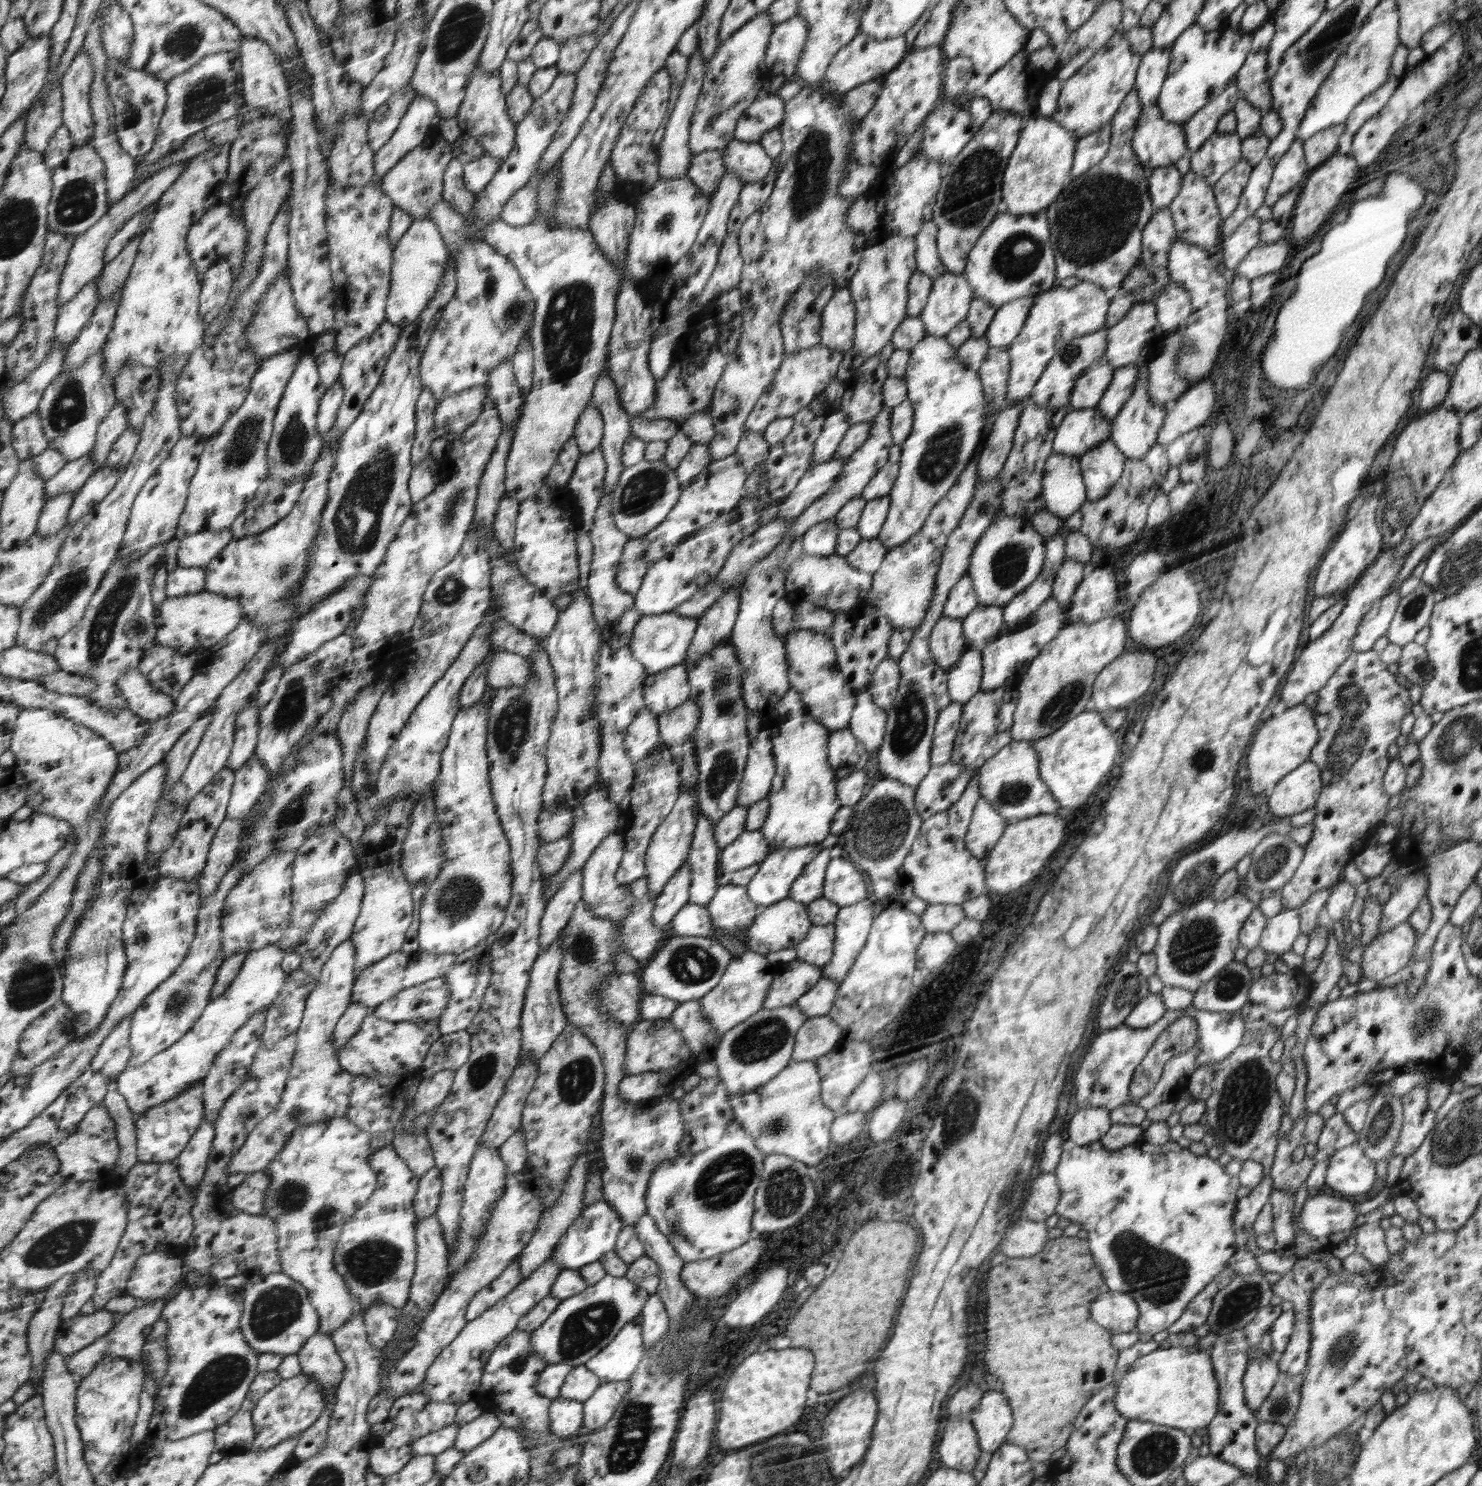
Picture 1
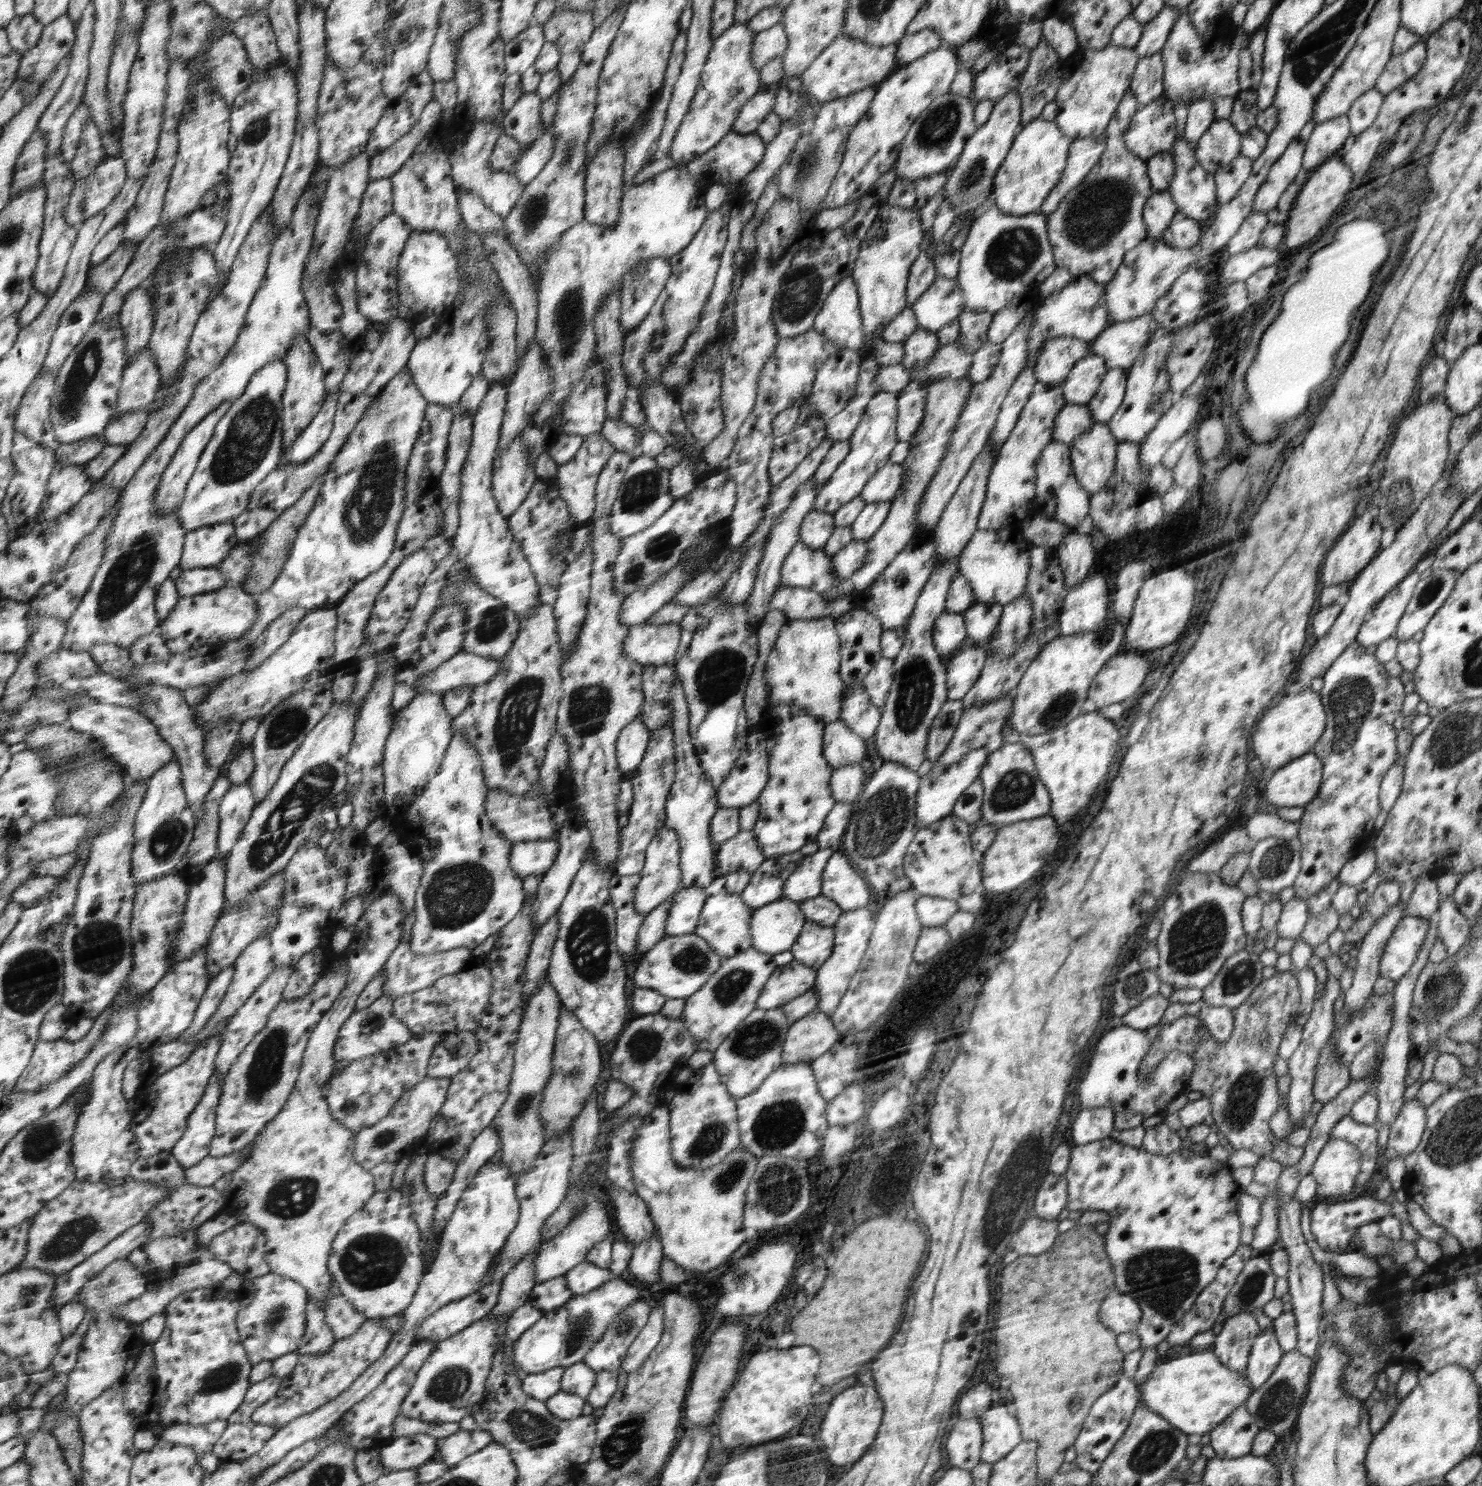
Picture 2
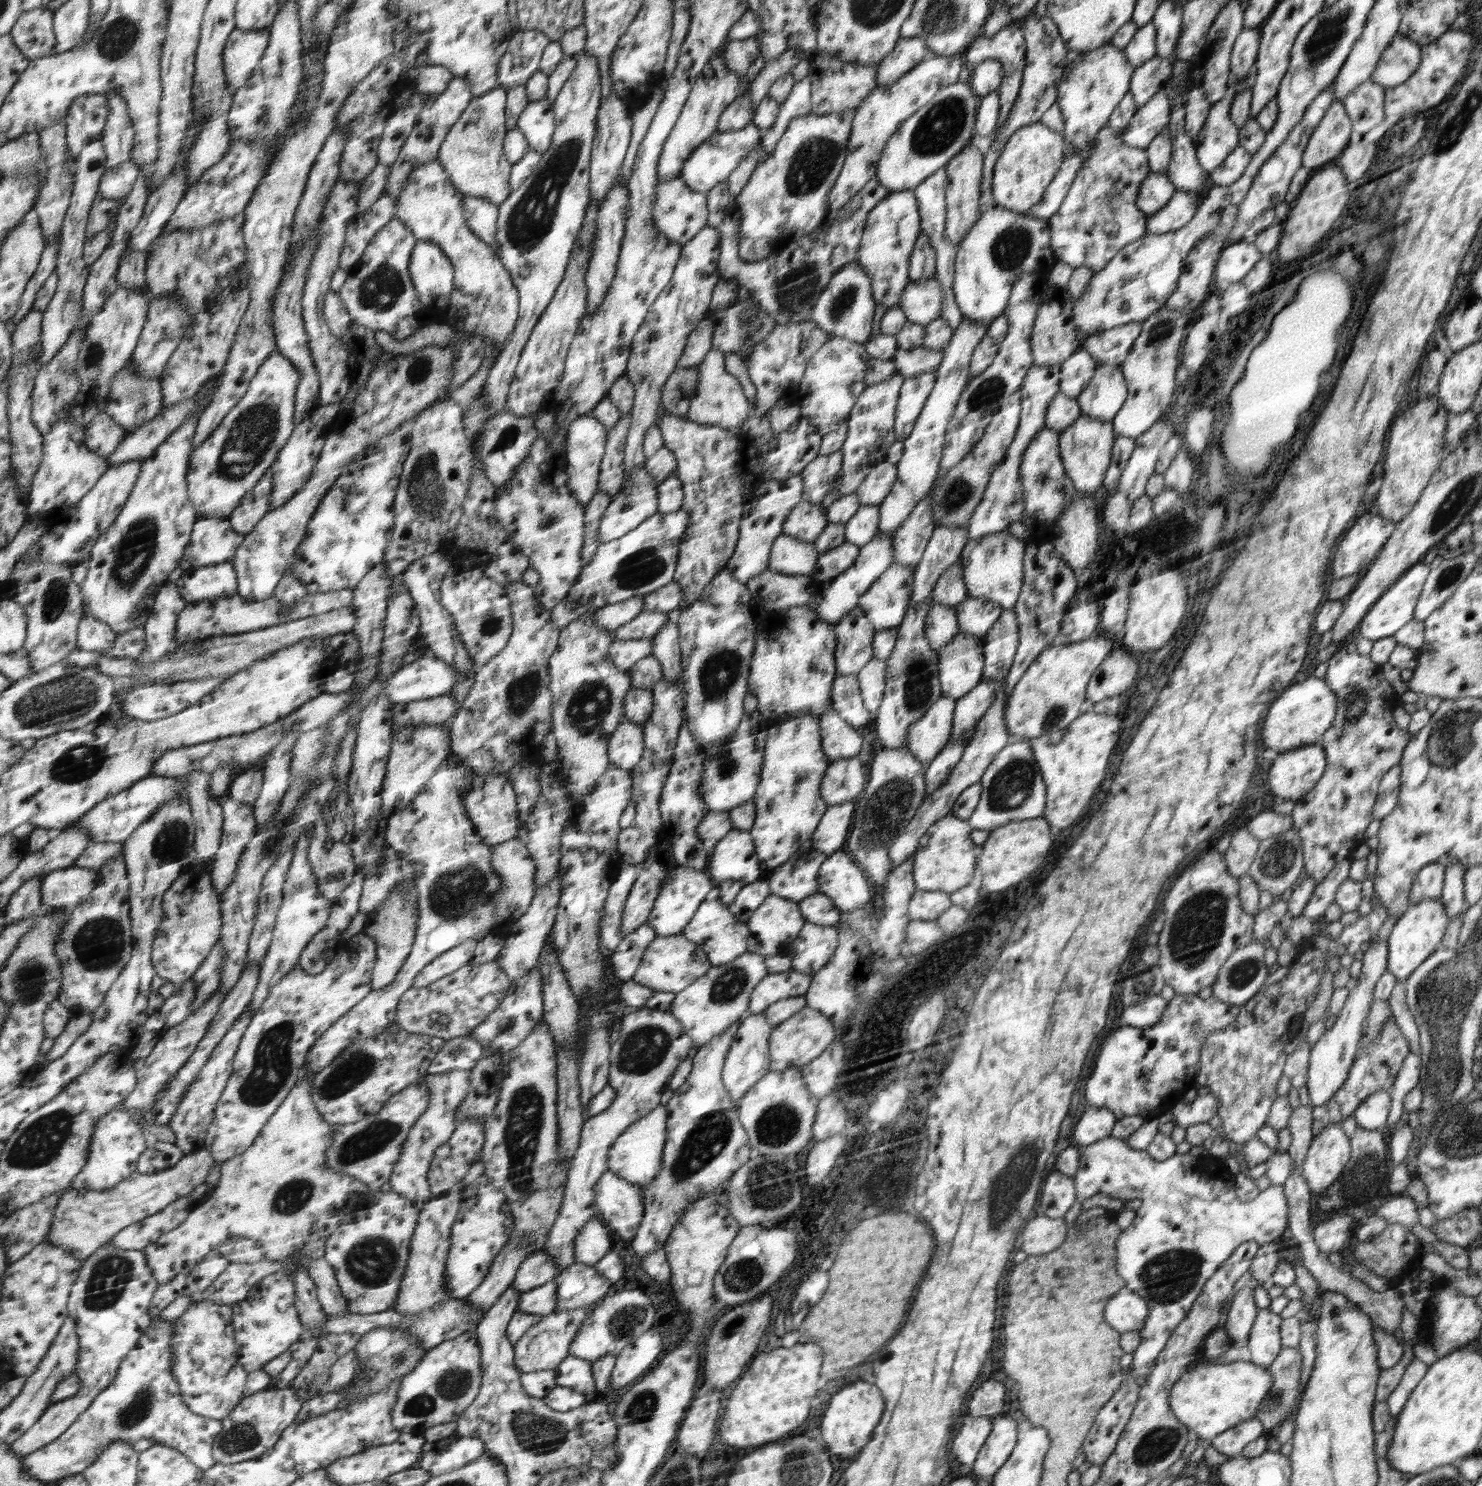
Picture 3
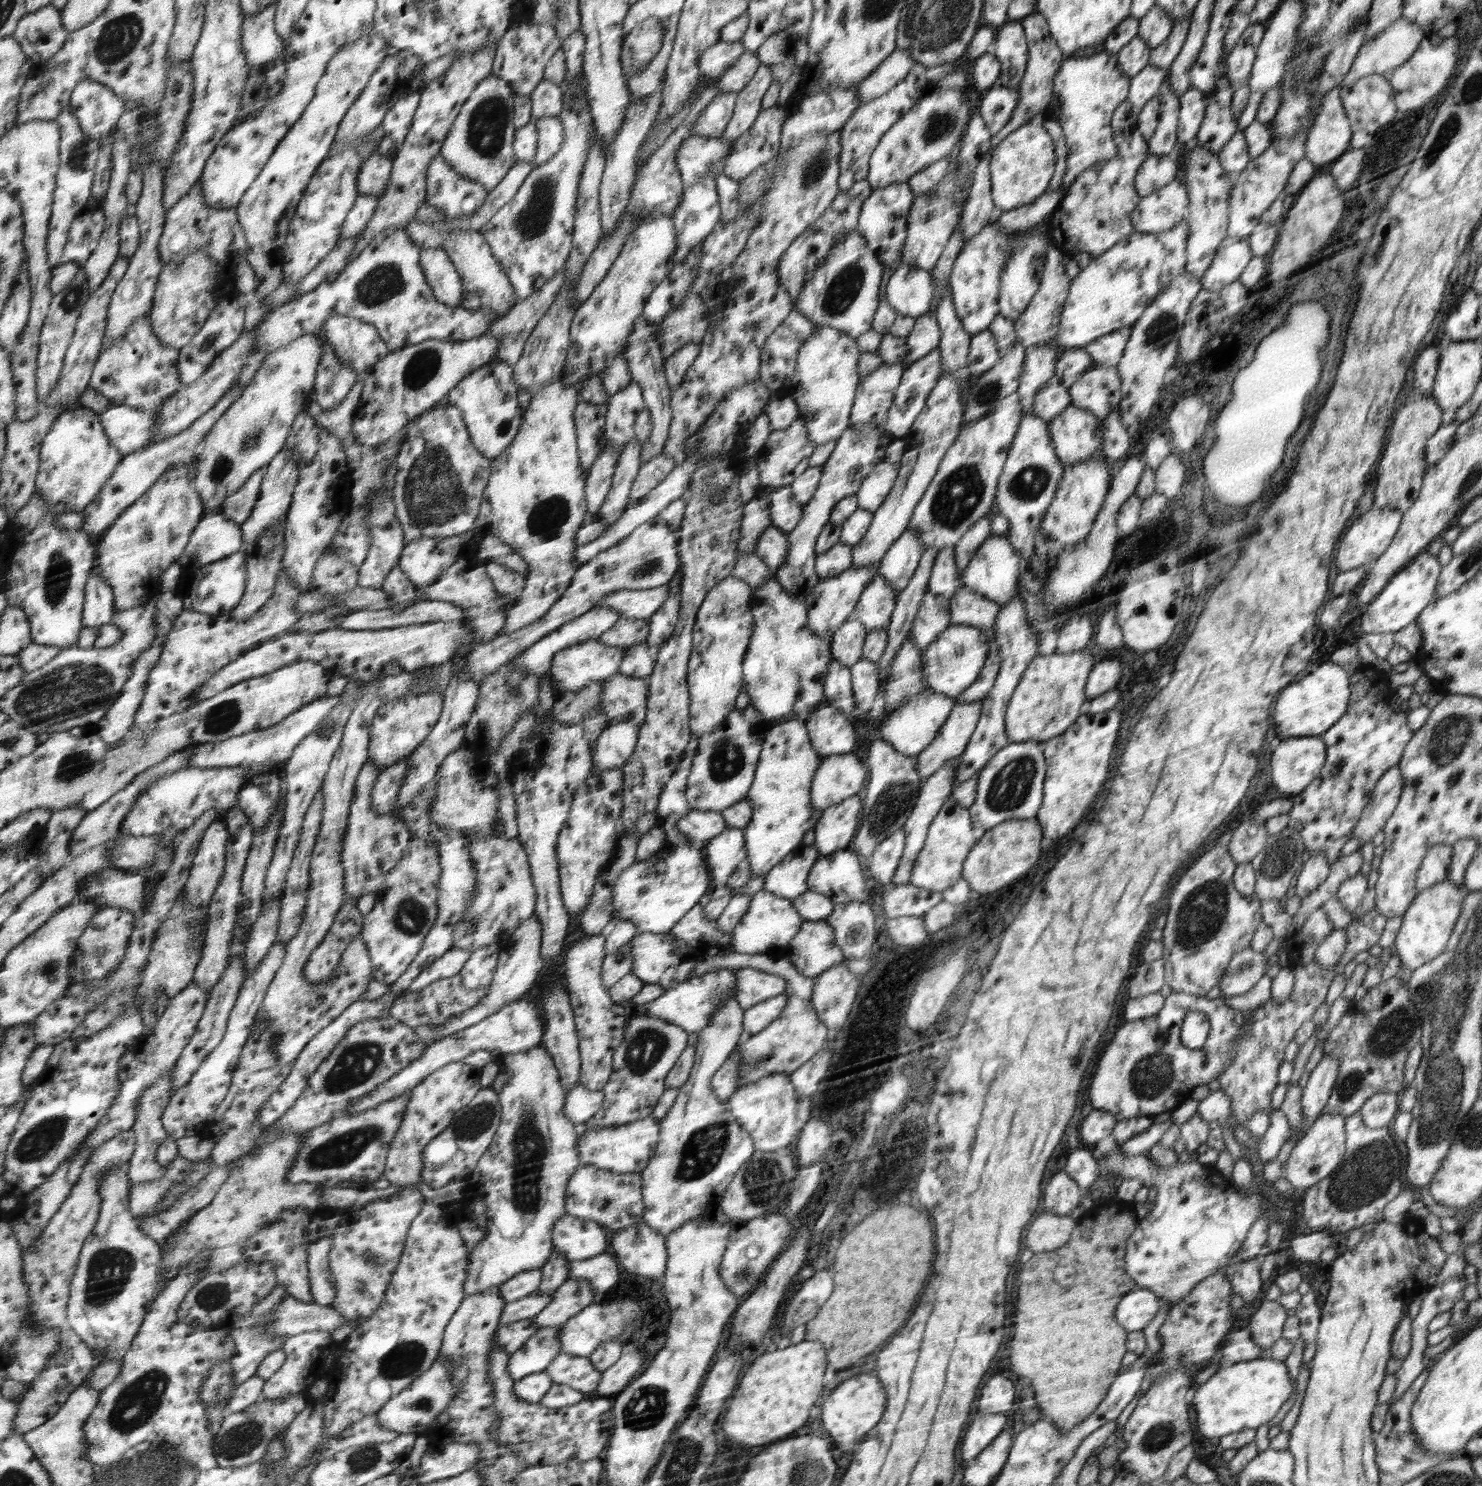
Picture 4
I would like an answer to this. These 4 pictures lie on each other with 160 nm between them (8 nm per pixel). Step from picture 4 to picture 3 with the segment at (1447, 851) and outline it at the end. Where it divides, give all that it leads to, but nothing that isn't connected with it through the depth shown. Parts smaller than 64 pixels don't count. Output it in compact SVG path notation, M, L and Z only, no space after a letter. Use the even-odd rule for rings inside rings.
M1431 862L1421 868L1410 891L1410 904L1416 905L1427 898L1441 898L1444 877L1445 867L1438 862Z

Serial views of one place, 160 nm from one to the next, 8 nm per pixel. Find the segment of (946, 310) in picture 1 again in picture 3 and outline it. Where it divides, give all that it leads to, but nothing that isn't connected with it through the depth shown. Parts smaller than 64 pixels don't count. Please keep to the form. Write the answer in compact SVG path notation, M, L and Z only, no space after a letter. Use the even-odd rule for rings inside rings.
M934 276L924 281L909 281L900 297L899 305L908 321L930 325L937 318L942 318L943 286Z

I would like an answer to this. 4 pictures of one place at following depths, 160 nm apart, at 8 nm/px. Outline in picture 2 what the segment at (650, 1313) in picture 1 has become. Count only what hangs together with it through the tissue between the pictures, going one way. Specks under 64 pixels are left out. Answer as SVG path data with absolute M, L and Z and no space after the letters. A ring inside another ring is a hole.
M655 1306L650 1318L634 1344L627 1350L626 1360L623 1361L621 1370L625 1373L636 1372L637 1368L649 1357L649 1354L657 1347L664 1332L663 1308Z

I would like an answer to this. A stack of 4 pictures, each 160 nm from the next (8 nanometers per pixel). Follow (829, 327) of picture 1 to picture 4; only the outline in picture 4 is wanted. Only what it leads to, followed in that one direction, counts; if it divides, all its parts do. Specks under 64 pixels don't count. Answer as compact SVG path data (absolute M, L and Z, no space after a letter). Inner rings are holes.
M855 228L840 238L815 274L806 279L806 285L798 295L795 309L811 319L816 328L831 326L856 339L873 328L874 312L880 306L878 294L882 276L883 263L879 262L879 257L874 251L868 250L866 235L860 234Z

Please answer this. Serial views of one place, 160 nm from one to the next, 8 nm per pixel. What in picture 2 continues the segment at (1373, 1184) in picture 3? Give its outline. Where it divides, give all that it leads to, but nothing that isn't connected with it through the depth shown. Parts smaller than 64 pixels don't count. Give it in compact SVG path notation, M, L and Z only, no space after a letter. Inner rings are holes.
M1348 1115L1330 1129L1332 1137L1350 1142L1360 1152L1360 1173L1354 1188L1361 1188L1373 1176L1378 1160L1378 1133L1374 1124L1359 1124Z

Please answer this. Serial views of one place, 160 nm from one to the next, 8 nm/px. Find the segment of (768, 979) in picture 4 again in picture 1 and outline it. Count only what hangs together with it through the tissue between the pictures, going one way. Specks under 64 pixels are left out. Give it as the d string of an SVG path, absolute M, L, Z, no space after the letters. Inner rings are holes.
M797 959L788 963L787 970L776 973L776 986L772 986L772 994L767 994L768 1009L794 1004L823 978L823 969L812 963Z

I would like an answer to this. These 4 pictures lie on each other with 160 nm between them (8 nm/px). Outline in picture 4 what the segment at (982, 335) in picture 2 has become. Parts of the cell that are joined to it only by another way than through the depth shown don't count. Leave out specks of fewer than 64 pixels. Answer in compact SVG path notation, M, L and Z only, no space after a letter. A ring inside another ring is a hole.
M946 371L942 372L925 403L926 406L916 417L915 423L909 430L906 450L902 460L898 463L899 476L894 489L883 504L874 511L874 520L871 522L866 536L858 545L852 546L852 554L854 555L852 567L879 566L886 551L908 529L918 501L937 473L940 461L944 459L946 451L961 432L965 405L959 393L959 382L954 375Z

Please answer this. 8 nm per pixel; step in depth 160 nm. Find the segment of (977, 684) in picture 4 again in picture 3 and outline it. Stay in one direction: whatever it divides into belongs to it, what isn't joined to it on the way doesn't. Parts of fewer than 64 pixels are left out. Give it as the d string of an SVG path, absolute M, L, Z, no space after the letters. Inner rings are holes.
M1003 609L995 627L984 635L986 668L984 681L1004 679L1010 673L1018 649L1018 622L1015 610Z

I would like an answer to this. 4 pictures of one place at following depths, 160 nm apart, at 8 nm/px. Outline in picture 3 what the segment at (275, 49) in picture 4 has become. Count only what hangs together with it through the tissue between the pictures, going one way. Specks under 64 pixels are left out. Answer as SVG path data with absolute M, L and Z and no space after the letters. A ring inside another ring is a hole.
M236 28L231 33L222 54L229 90L235 92L246 85L268 46L269 38L268 30Z

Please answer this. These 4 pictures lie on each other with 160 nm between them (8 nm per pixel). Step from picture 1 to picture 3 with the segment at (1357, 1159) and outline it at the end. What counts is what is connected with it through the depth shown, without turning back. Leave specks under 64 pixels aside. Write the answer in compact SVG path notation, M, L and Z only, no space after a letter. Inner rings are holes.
M1332 1125L1320 1130L1320 1135L1312 1138L1308 1153L1301 1163L1301 1172L1312 1195L1320 1195L1332 1187L1332 1183L1342 1175L1350 1159L1350 1142L1341 1125Z

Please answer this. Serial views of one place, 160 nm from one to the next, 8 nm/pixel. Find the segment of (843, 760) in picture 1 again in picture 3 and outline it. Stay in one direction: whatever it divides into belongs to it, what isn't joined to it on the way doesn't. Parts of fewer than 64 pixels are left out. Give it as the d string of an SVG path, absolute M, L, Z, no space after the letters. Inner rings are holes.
M834 708L819 715L819 725L822 727L823 750L832 762L864 754L864 733L843 719Z

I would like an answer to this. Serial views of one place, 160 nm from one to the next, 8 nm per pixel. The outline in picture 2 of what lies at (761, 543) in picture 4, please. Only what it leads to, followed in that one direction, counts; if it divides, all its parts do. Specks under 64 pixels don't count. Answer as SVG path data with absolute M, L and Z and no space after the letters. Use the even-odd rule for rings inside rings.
M798 541L783 560L780 581L783 586L813 588L825 596L839 581L842 580L835 573L832 556L823 549L813 549Z

